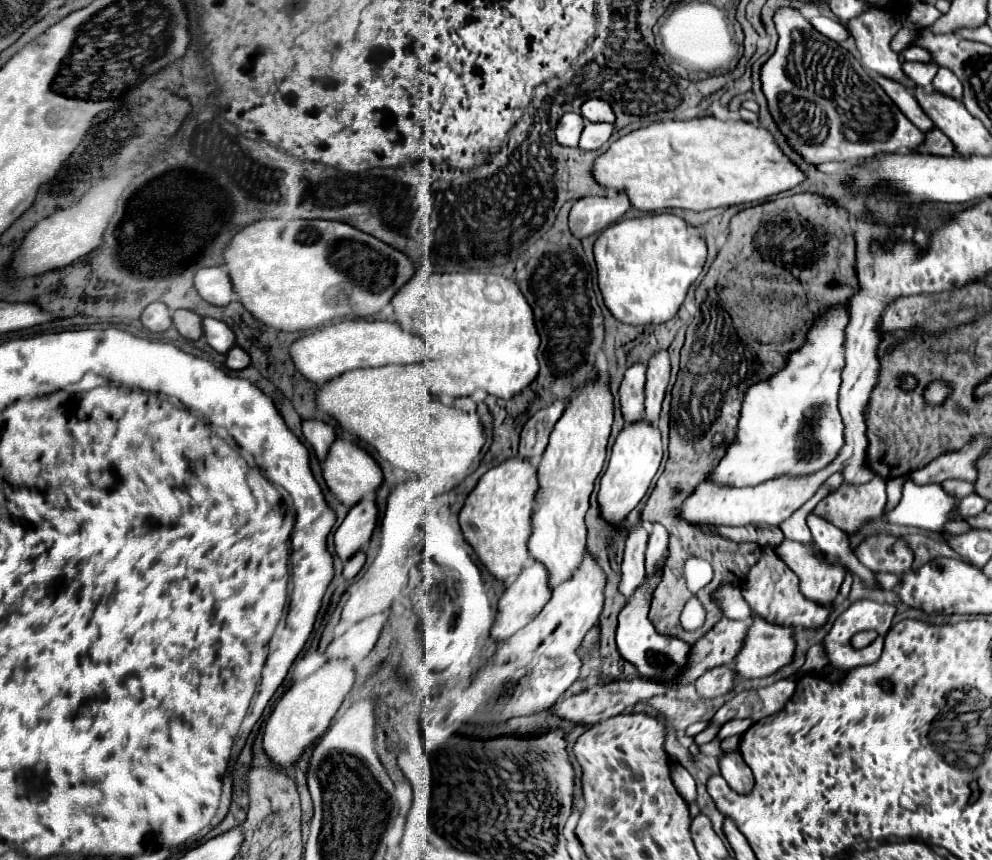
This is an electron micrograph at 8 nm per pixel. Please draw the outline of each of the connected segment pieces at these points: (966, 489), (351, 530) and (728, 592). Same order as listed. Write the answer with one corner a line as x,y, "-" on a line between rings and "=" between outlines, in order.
944,481
942,483
944,491
948,491
950,497
966,497
974,491
974,485
972,483
966,483
966,481
=
362,499
358,505
350,509
344,523
334,533
336,553
342,561
348,561
370,541
376,521
378,521
378,507
374,499
=
724,585
722,589
718,589
714,593
714,597
716,597
718,605
722,607
722,611
724,611
724,615
728,619
740,619
740,621
746,621
746,623
752,623
752,621
760,619
752,611
752,607
748,605
748,601
742,597
740,589
734,587
734,585

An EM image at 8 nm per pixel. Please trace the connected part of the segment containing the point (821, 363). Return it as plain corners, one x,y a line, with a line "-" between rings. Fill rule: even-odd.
848,305
832,307
818,319
818,325
810,329
804,347
788,355
788,363
782,371
748,389
738,423
738,437
728,447
710,481
734,487
756,485
784,473
806,475
818,471
836,457
844,441
838,387
844,367
842,343
846,323

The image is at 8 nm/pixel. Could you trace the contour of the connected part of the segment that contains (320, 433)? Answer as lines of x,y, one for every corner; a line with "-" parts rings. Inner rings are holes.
306,419
306,421
302,421
302,433
304,433
306,441
314,447
318,459
324,461
332,441
336,439
334,427
324,421
318,421
318,419

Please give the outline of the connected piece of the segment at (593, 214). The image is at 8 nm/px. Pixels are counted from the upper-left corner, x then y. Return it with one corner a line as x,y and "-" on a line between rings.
624,191
614,193
612,197
582,197
570,211
570,231
578,239
600,233
602,229
618,221
630,207
632,203

